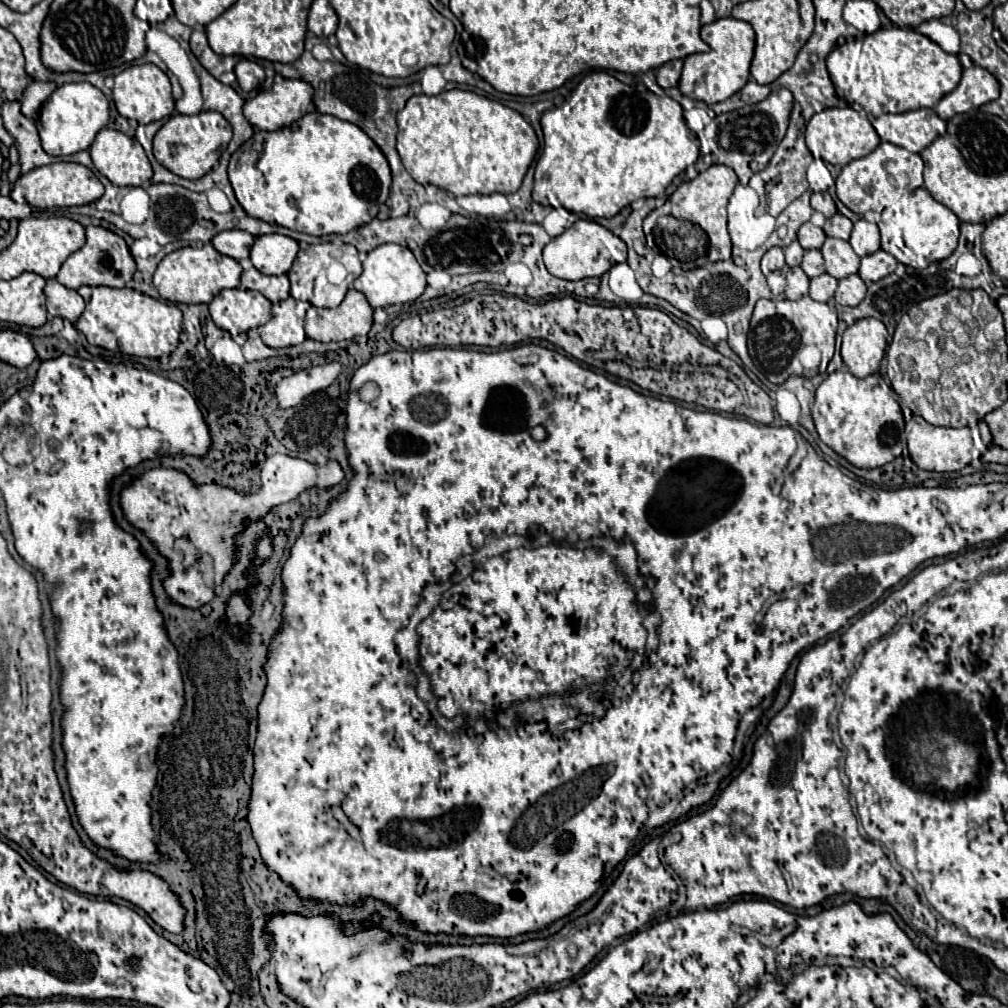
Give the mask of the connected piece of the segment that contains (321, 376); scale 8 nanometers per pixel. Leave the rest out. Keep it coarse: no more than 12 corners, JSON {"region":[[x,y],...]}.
{"region":[[339,363],[303,369],[275,389],[279,407],[301,403],[305,395],[327,389]]}

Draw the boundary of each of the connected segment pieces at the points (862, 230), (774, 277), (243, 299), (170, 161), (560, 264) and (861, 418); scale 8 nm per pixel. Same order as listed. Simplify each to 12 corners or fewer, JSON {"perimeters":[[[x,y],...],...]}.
{"perimeters":[[[867,219],[853,225],[849,243],[859,257],[879,251],[879,229]],[[773,271],[767,283],[775,297],[785,291],[785,273]],[[225,289],[209,303],[219,329],[237,337],[271,319],[259,291]],[[217,111],[171,115],[153,139],[171,173],[199,179],[231,141]],[[579,219],[545,245],[559,279],[601,277],[627,261],[627,245]],[[879,373],[815,391],[821,441],[855,467],[903,451],[903,413]]]}

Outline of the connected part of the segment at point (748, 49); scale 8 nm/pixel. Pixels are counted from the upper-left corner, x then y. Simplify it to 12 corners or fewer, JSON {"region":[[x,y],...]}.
{"region":[[703,25],[711,51],[685,59],[679,89],[713,105],[749,81],[755,31]]}

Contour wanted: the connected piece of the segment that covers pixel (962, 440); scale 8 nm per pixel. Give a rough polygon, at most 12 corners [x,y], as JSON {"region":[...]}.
{"region":[[907,427],[907,449],[925,471],[959,471],[992,442],[977,427]]}

